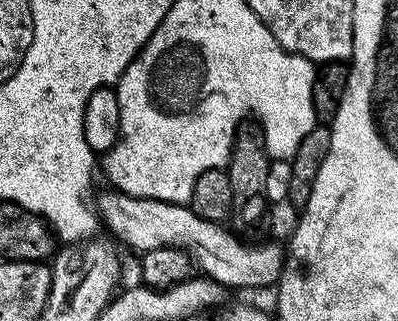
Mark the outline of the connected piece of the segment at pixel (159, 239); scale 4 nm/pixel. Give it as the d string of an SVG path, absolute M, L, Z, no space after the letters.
M108 188L97 202L95 199L94 210L103 229L108 229L117 243L125 242L130 249L137 252L154 248L184 250L192 258L195 269L203 277L213 278L216 283L225 288L231 286L272 288L279 283L280 274L284 270L286 250L283 245L275 246L272 242L260 242L255 246L252 242L243 242L240 239L243 237L233 232L227 225L202 220L202 216L194 213L191 205L188 204L139 198L124 194L115 188Z

